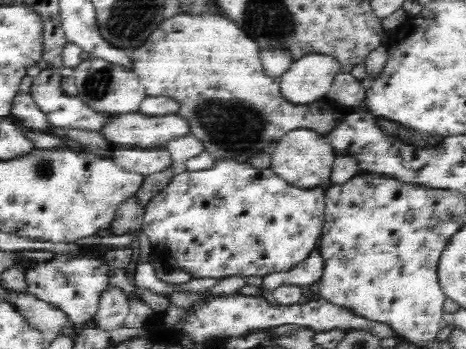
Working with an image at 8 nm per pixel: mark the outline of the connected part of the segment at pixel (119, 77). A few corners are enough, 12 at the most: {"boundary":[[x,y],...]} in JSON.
{"boundary":[[101,59],[74,67],[78,97],[97,113],[137,113],[137,74]]}

